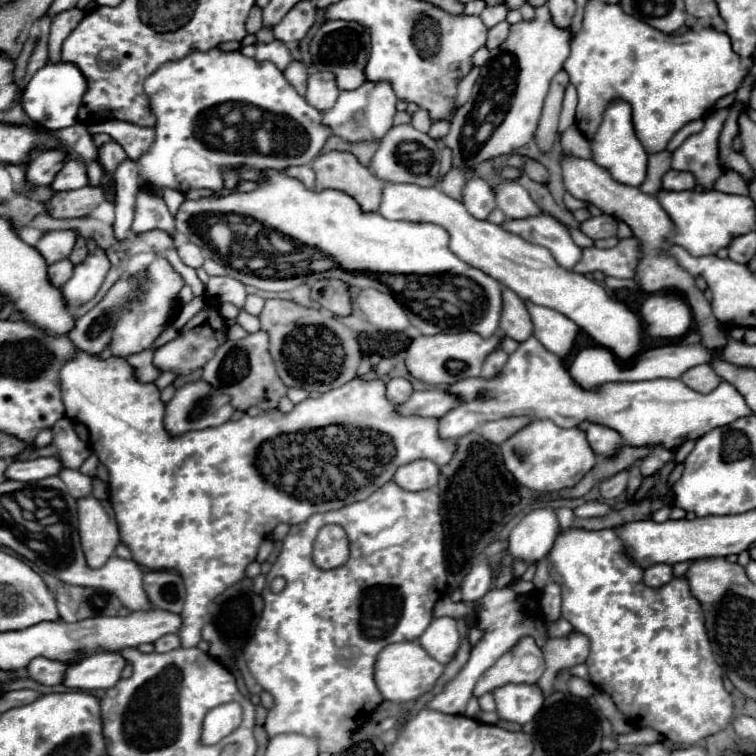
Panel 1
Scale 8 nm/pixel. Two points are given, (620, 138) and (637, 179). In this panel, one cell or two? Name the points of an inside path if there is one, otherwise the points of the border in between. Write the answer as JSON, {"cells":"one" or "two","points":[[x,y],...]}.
{"cells":"one","points":[[633,147],[630,162],[641,172]]}

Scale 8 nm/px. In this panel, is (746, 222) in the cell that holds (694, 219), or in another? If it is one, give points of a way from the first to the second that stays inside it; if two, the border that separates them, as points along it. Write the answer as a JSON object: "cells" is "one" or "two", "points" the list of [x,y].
{"cells":"one","points":[[700,225]]}

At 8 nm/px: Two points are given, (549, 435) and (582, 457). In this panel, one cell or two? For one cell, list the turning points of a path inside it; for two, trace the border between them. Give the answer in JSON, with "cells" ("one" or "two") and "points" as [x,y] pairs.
{"cells":"one","points":[[565,445]]}

